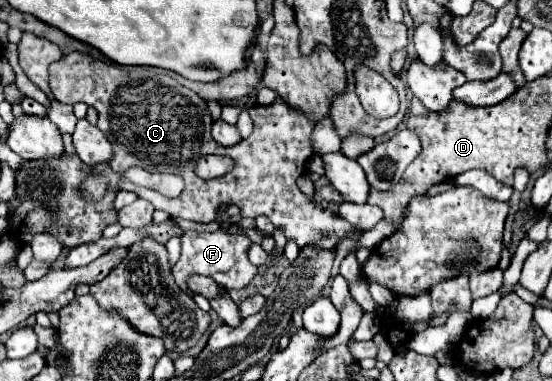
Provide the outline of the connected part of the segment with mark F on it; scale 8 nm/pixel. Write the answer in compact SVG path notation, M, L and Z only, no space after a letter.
M185 231L185 235L181 237L181 257L175 263L175 267L171 269L175 283L187 291L187 277L189 275L207 275L211 279L215 279L215 283L223 289L245 289L247 285L251 285L251 281L255 279L255 275L259 273L257 267L249 261L247 251L253 245L253 241L243 235L243 233L223 233L223 231L215 231L215 233L197 233L197 231Z

